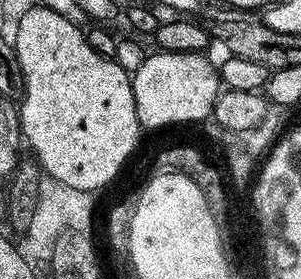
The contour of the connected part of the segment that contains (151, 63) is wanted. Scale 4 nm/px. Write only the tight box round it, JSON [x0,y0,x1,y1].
[131,53,222,127]

